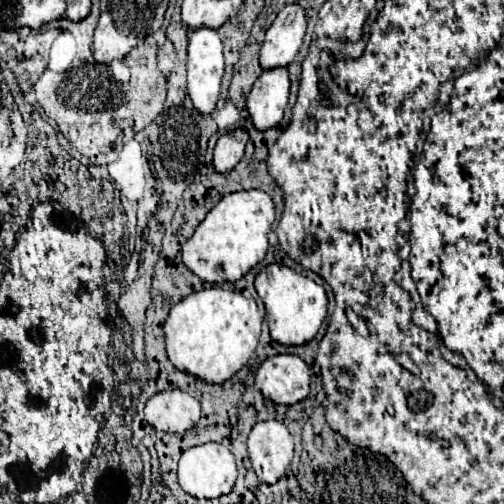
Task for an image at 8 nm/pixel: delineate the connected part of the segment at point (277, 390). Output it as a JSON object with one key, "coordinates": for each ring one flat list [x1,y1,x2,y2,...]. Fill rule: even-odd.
{"coordinates":[[279,354,267,358,257,374,255,386,273,404,297,404,309,396,311,370,309,366,293,354]]}

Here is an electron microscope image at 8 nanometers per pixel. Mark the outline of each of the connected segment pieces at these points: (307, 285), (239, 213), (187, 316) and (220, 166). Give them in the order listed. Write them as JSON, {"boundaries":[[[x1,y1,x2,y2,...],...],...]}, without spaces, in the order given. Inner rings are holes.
{"boundaries":[[[283,264,265,266,255,276,255,290,265,304,271,338,283,346,301,346,311,342,327,318,327,294,323,286]],[[241,190,241,192,227,194,221,198,221,202,213,210,209,210,205,220,197,226,195,234,185,242,183,264,205,282,235,282,235,280,243,278,257,262,261,262,265,258,265,252,269,248,267,234,271,230,273,220,275,220,275,204,267,192]],[[205,288,193,292,169,310,163,324,167,356,181,372,211,384,223,384,255,354,261,322,263,318,259,316,255,300,247,300,233,290]],[[241,128,223,134,217,144,215,144,215,152,213,152,213,168,215,172,229,172,231,168,235,168,235,164,243,158,245,154,245,144,249,140,249,134]]]}

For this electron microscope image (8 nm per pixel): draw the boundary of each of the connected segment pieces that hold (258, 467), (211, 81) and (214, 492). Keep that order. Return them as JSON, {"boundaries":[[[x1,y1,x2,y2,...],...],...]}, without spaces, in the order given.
{"boundaries":[[[279,420,257,422,247,438,249,460,265,484,275,484,291,464,293,436]],[[199,28,193,30,189,36,189,52,187,52,187,92,193,100,193,106,201,114,211,114,221,88,223,78,223,42,219,38,219,30,213,28]],[[207,442,201,446,193,446,183,452,179,460,179,484,181,488,195,498,219,498,223,494,231,494,237,480,235,456,229,448,219,442]]]}

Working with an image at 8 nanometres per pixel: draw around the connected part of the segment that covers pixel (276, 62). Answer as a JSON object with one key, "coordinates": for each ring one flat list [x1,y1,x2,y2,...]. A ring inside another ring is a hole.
{"coordinates":[[299,4,285,6,273,24,265,32,265,40,259,52,259,64,263,70,289,66,303,42,307,30,305,12]]}

